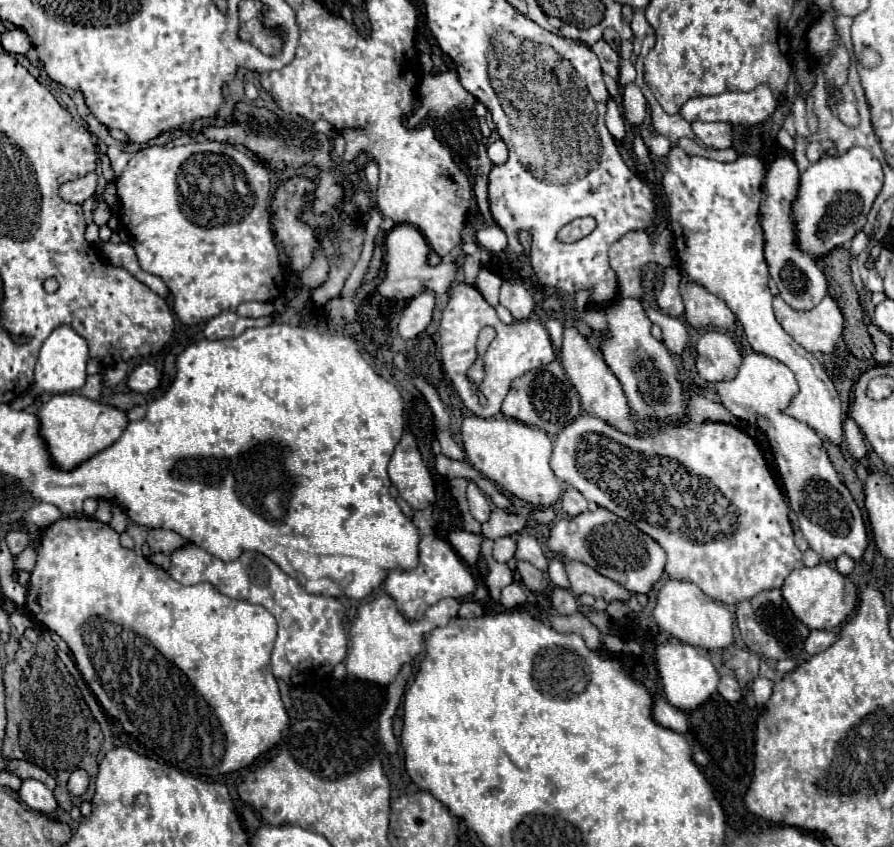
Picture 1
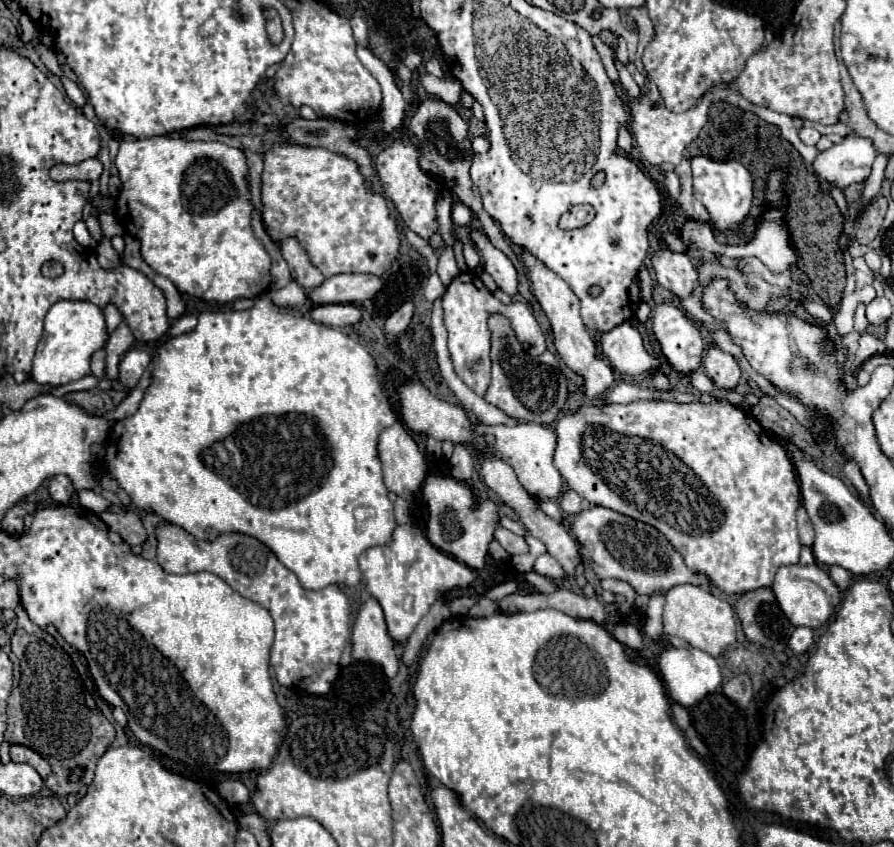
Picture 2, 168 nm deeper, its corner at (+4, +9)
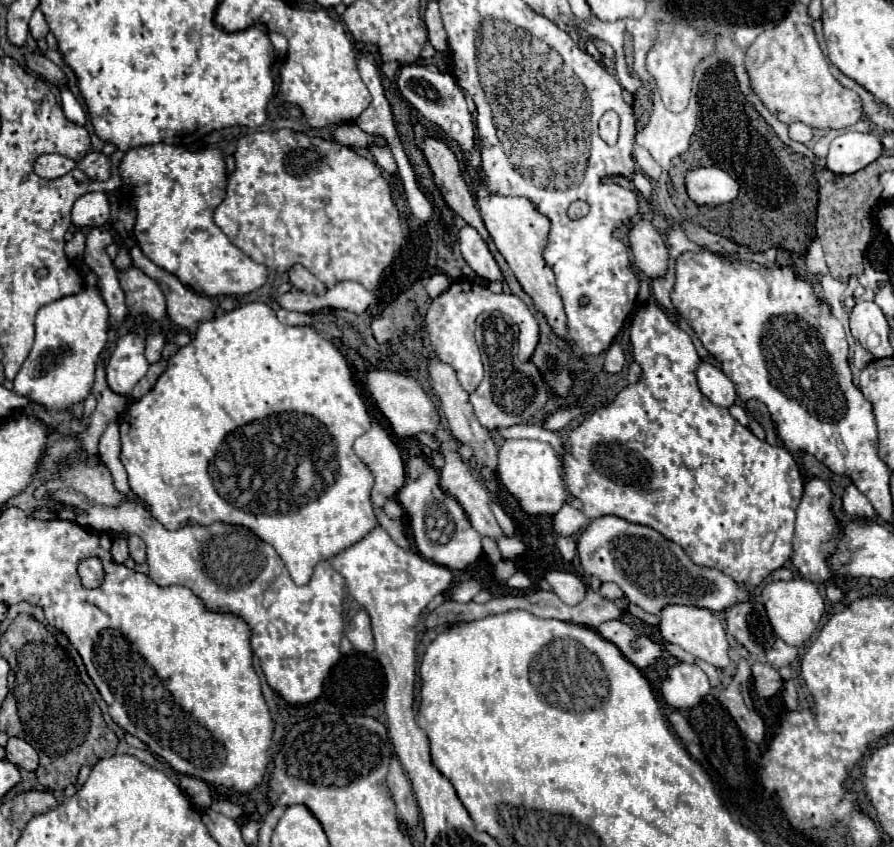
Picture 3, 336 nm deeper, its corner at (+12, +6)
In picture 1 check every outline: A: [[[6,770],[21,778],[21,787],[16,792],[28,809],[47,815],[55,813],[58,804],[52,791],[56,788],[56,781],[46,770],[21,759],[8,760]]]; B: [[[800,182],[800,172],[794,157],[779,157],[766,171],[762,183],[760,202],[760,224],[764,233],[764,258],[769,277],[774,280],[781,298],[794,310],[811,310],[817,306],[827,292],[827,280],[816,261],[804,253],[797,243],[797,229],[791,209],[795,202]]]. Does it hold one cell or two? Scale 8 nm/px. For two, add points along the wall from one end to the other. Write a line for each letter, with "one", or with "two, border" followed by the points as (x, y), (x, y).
A: two, border (22, 781), (27, 777), (34, 777), (52, 790)
B: one

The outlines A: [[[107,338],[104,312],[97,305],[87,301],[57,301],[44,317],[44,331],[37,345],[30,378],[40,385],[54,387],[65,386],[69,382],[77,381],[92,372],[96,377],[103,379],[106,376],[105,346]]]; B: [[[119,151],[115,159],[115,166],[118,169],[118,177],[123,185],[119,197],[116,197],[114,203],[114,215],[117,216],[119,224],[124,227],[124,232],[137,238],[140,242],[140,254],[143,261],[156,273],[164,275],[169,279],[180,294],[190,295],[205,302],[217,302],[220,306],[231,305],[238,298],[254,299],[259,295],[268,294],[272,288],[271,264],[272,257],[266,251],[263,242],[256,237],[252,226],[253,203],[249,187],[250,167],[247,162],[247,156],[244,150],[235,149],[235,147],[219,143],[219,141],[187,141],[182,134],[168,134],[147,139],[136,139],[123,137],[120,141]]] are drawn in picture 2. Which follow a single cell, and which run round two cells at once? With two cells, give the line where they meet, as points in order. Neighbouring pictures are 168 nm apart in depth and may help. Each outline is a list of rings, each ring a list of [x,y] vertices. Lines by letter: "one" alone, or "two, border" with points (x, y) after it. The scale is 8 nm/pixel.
A: two, border (104, 346), (98, 348), (89, 358), (89, 368), (92, 371)
B: one

